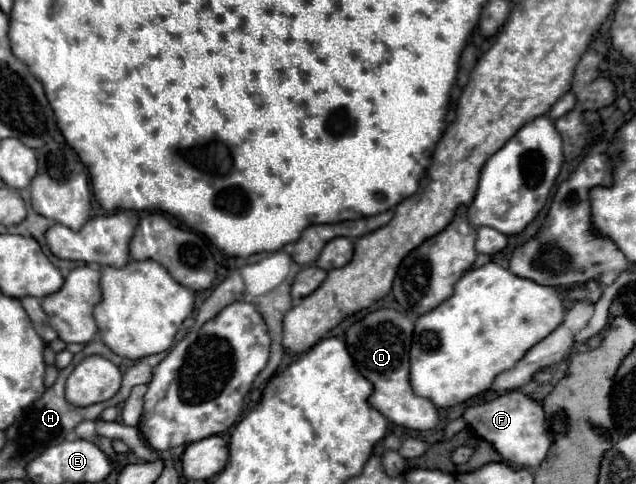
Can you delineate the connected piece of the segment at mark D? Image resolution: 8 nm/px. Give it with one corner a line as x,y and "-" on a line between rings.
382,308
372,310
362,320
354,322
344,332
344,340
356,364
356,370
374,386
368,404
398,426
412,430
430,430
440,422
438,408
428,398
416,396
408,380
408,352
412,342
412,330
414,320
408,314
394,308

